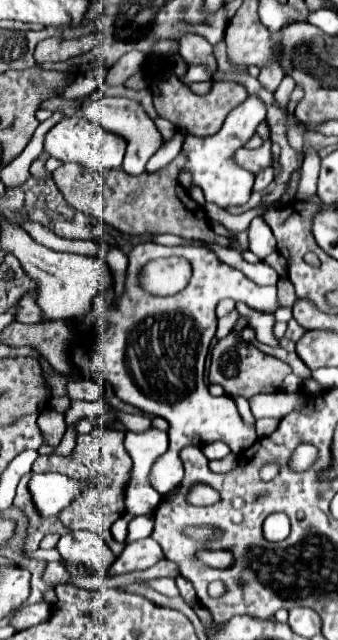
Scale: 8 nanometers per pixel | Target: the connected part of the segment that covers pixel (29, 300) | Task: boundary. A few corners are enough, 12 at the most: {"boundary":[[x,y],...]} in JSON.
{"boundary":[[37,292],[25,294],[19,302],[19,322],[43,322],[35,304]]}

